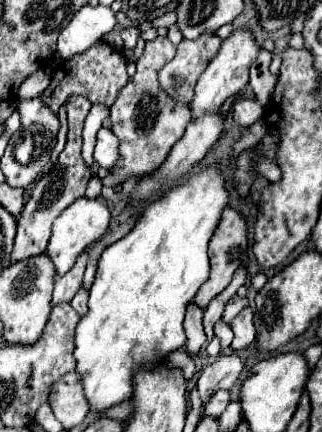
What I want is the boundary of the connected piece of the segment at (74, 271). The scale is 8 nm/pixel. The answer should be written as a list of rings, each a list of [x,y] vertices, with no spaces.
[[[85,250],[75,266],[63,274],[61,278],[55,280],[55,290],[53,290],[53,304],[63,304],[63,302],[71,302],[73,296],[77,294],[77,290],[81,288],[81,280],[83,280],[83,272],[85,272],[85,266],[89,262],[89,250]]]

